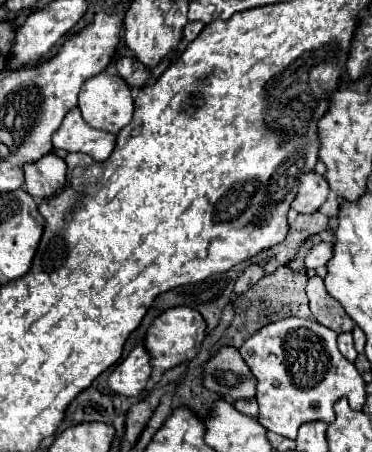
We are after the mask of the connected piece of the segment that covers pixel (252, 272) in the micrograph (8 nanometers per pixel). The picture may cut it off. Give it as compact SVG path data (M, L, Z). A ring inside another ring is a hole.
M247 267L241 275L239 275L239 279L237 279L237 283L235 283L235 293L237 295L243 295L253 283L257 283L259 279L263 277L263 271L261 269L257 269L257 267Z

